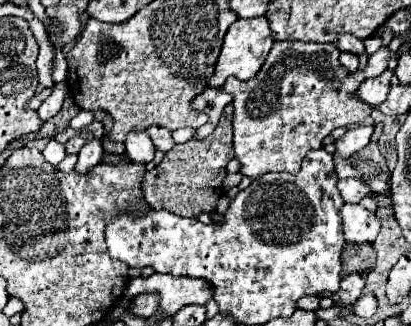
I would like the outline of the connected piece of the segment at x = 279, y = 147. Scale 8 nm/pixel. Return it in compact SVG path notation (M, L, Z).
M275 42L257 76L247 82L231 76L223 90L235 98L233 148L237 160L243 164L241 172L251 180L267 172L297 174L305 154L321 148L323 138L333 128L359 124L371 114L371 106L355 100L355 92L363 80L387 70L389 56L391 50L387 46L379 48L369 56L365 72L347 72L339 64L335 44Z

